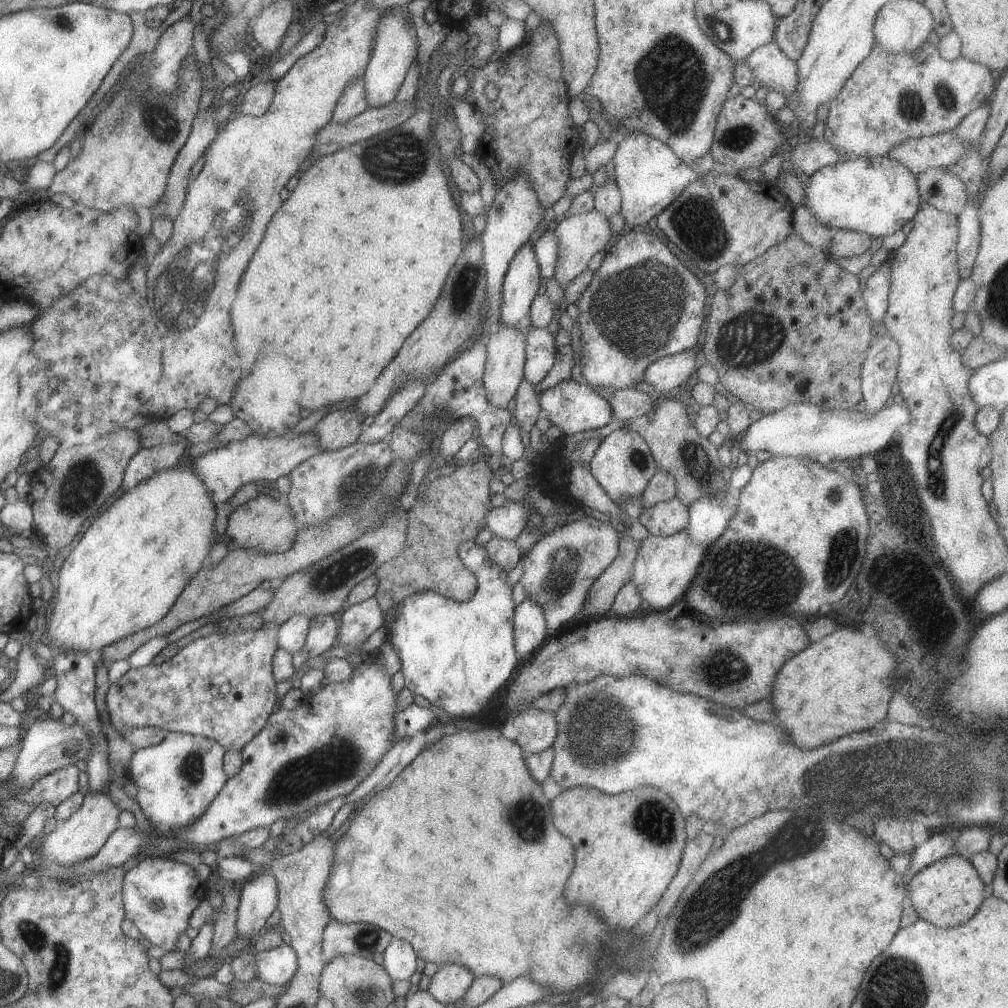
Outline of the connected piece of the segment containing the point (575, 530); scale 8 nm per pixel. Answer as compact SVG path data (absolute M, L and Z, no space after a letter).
M604 516L588 517L560 525L555 531L546 533L524 555L524 568L519 582L531 601L536 601L544 609L550 635L559 633L583 614L593 582L619 553L620 529L612 519Z

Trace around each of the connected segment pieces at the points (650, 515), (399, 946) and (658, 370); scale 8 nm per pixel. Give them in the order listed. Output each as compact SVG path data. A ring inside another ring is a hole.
M674 497L644 509L638 520L650 535L670 536L687 528L689 508L678 497Z
M393 937L382 954L383 967L394 981L410 980L416 972L418 956L409 942Z
M697 348L682 350L653 362L645 370L643 380L652 386L657 394L668 394L676 386L682 386L696 372Z

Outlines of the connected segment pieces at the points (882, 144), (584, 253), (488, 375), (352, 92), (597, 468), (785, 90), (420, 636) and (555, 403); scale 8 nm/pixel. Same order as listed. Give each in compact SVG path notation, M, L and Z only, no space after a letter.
M926 41L916 53L888 53L882 50L880 45L875 45L872 52L856 67L856 70L852 71L852 74L848 77L848 80L844 83L841 91L827 104L829 108L829 115L826 122L826 128L823 138L826 139L830 145L839 150L839 153L849 154L852 157L886 157L890 149L895 147L896 143L903 141L904 139L922 138L930 135L936 135L938 133L950 133L957 126L958 123L973 110L976 110L980 105L984 105L990 102L992 94L994 94L995 84L994 76L992 76L992 70L987 66L981 65L977 62L966 58L960 54L954 61L947 61L942 58L939 53L937 45L932 45Z
M595 208L587 213L575 214L564 218L556 226L555 233L559 240L559 249L556 272L553 279L555 284L560 285L563 289L575 276L578 276L588 268L588 262L596 252L606 250L614 239L610 218Z
M502 324L489 334L487 339L487 359L483 376L489 403L507 408L508 402L515 398L520 383L525 379L526 334L520 329Z
M354 77L344 87L343 93L337 100L333 110L332 121L347 123L351 118L357 117L369 107L365 91L365 78Z
M623 427L601 440L598 450L590 459L589 467L605 493L616 502L624 497L642 496L648 481L658 469L656 459L648 443L640 434Z
M770 41L768 44L753 50L744 62L755 74L757 84L762 83L770 91L782 93L786 99L795 94L797 81L799 80L797 62L788 58L775 41Z
M470 539L462 542L458 547L458 554L460 560L477 576L477 591L468 602L459 603L458 601L446 598L440 593L431 590L423 590L411 595L408 595L403 601L399 602L399 605L395 606L393 610L393 619L391 623L384 622L384 628L388 632L388 640L392 643L398 658L401 662L401 671L405 678L405 686L412 692L412 694L420 694L428 700L432 706L439 712L444 712L452 717L454 720L464 722L469 720L478 721L481 718L482 712L486 712L498 698L500 694L504 694L504 688L508 686L514 678L514 670L516 666L519 666L520 658L515 647L515 634L513 629L513 618L515 615L515 607L517 606L512 599L513 586L508 583L508 572L506 572L501 566L498 566L489 555L485 545L476 543L475 539Z
M564 379L552 388L539 390L539 403L544 417L560 427L566 436L603 427L614 419L608 400L602 398L596 390L592 390L591 386L581 385L574 379Z

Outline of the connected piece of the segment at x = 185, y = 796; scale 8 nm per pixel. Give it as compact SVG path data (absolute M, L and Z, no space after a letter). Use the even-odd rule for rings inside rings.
M190 733L167 734L160 744L138 749L132 757L130 772L137 785L135 799L141 811L157 830L191 825L199 819L227 781L223 758L227 750L215 740Z

